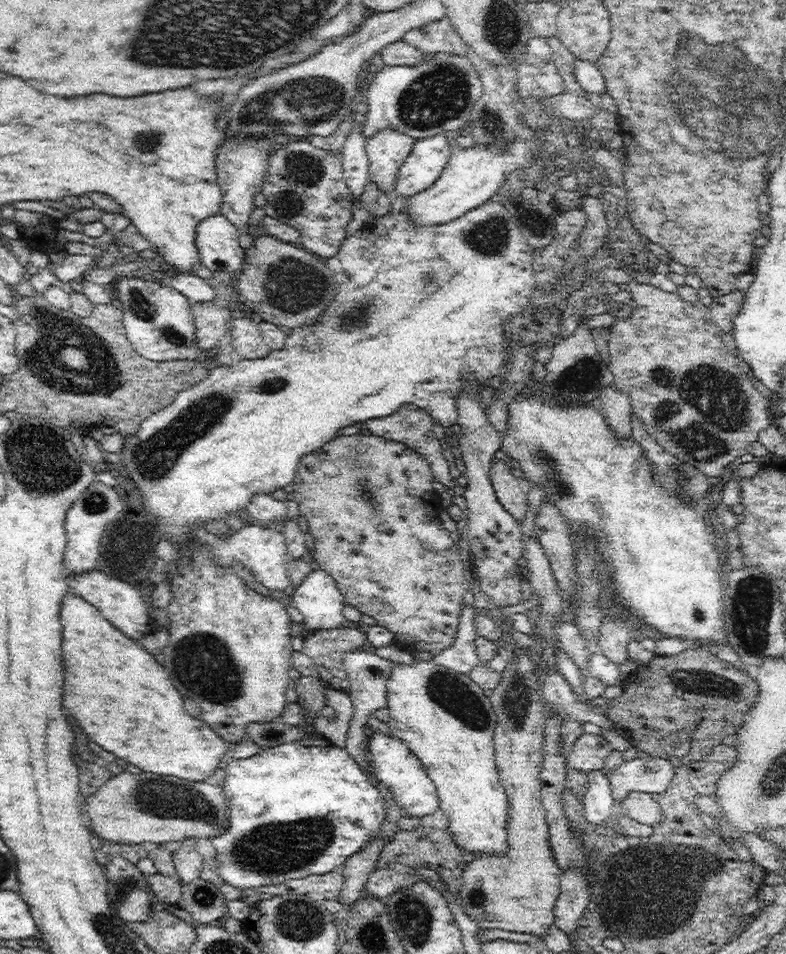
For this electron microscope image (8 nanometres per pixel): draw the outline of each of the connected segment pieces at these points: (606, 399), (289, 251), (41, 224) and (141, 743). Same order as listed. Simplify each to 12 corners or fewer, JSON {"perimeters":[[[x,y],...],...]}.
{"perimeters":[[[610,384],[597,404],[619,438],[630,438],[629,396]],[[267,233],[234,285],[262,320],[298,328],[332,304],[327,259]],[[42,213],[30,232],[19,227],[28,249],[66,250],[58,220]],[[67,593],[64,708],[144,772],[230,748],[156,658]]]}

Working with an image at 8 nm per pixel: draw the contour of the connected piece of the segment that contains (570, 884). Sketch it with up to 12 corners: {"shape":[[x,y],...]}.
{"shape":[[582,869],[560,875],[555,925],[574,938],[590,902]]}

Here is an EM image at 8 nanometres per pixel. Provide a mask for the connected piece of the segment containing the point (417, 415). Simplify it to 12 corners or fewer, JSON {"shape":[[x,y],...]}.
{"shape":[[402,404],[357,426],[414,449],[433,479],[453,489],[453,461],[432,431],[432,415]]}

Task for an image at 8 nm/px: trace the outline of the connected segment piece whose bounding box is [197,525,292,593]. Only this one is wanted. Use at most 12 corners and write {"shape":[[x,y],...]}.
{"shape":[[244,525],[227,539],[204,530],[218,566],[240,562],[276,593],[292,586],[281,528]]}

